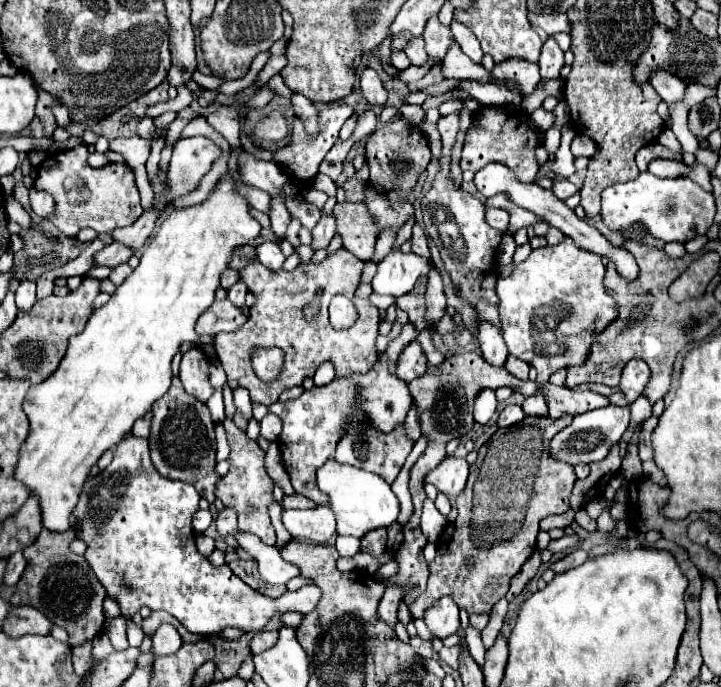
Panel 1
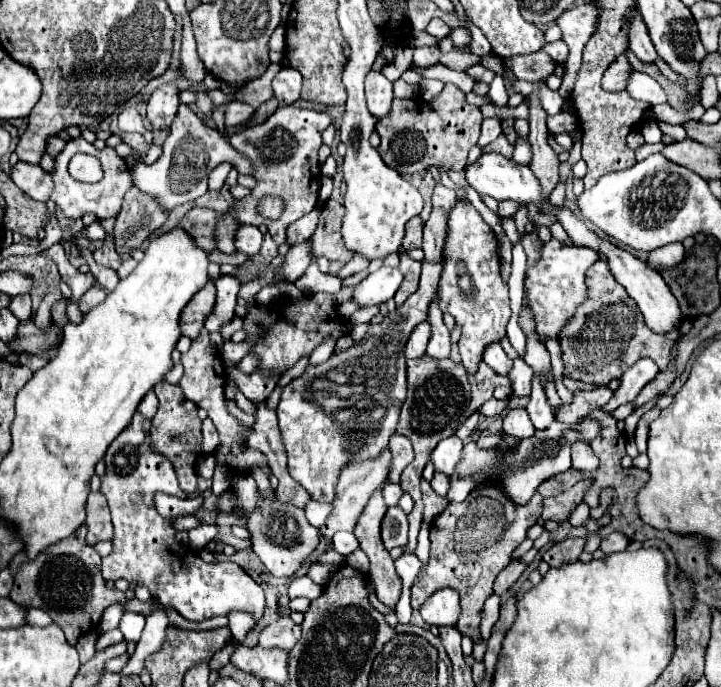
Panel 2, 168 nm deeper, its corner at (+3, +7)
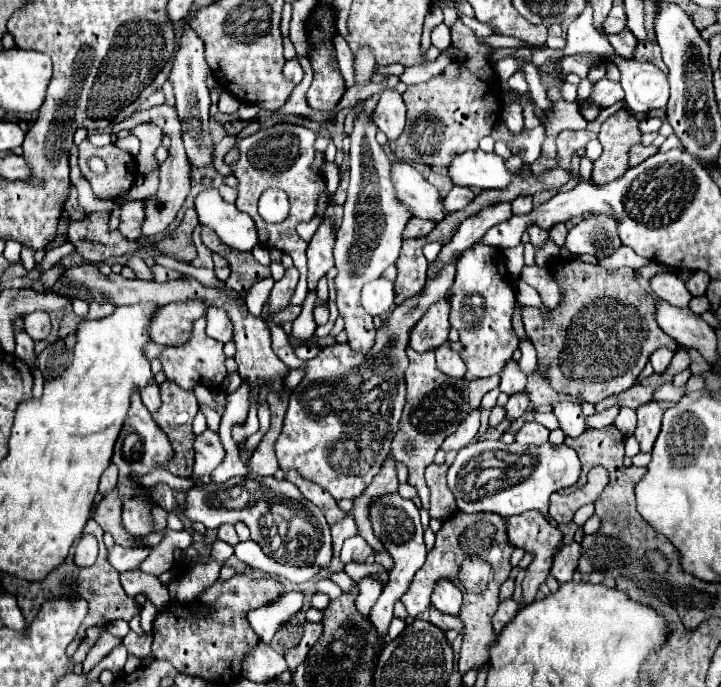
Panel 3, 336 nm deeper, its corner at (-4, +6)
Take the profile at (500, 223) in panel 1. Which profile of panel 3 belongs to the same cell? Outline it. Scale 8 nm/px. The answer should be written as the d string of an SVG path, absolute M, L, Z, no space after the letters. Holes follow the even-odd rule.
M519 196L517 200L511 202L511 208L513 208L513 214L529 214L533 210L531 196Z

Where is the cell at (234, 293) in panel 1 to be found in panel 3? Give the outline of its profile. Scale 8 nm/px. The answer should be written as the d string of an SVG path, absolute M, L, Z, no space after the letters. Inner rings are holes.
M213 308L207 310L207 334L219 342L229 342L233 338L233 324L225 312L225 308Z

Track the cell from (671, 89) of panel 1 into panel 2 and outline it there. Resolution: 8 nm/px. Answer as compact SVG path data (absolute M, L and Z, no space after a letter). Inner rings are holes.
M634 11L630 21L628 21L628 41L630 41L630 49L644 63L652 63L658 57L658 53L654 51L654 43L650 39L650 35L646 31L646 25L644 25L638 11Z

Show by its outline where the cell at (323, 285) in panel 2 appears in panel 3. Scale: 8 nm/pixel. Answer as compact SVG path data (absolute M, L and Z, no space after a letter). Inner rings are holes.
M313 290L313 292L309 292L309 296L303 302L303 312L293 320L293 332L289 336L291 348L297 348L297 346L307 344L307 340L313 336L313 332L317 328L317 324L313 320L313 314L311 314L315 302L317 302L317 292Z

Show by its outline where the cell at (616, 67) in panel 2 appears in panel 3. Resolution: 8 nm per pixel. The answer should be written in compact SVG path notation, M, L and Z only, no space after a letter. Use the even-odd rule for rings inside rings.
M599 80L593 86L593 92L589 96L599 108L609 108L615 102L623 100L623 92L621 92L621 84L613 82L613 80Z

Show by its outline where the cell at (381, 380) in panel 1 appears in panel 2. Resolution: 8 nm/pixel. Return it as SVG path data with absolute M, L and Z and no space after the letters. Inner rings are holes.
M444 255L440 263L424 261L418 291L388 313L382 323L372 325L364 339L348 349L334 351L322 365L308 365L300 377L284 387L278 403L278 421L288 451L288 469L314 501L332 501L336 497L338 475L344 467L352 461L376 459L388 447L388 439L396 431L402 399L406 399L404 345L410 331L428 317L442 261ZM318 403L336 403L336 423Z

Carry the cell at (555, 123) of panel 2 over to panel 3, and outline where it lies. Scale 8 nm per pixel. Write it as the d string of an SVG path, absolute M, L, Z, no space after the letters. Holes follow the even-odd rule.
M523 64L523 68L519 68L519 72L523 72L523 76L525 76L527 84L529 84L529 92L527 92L527 96L529 96L539 108L547 110L545 104L549 102L549 98L547 98L545 86L541 84L541 78L539 78L535 66L533 66L533 64Z

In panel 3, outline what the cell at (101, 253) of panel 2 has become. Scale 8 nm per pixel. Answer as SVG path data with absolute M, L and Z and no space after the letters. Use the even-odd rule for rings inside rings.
M131 258L131 260L127 262L127 266L137 274L137 278L151 280L151 270L149 270L149 266L147 266L141 258Z

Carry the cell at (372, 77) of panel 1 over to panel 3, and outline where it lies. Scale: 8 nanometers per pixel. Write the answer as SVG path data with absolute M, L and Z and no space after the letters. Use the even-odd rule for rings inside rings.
M383 90L373 110L373 120L389 140L397 140L405 126L405 104L397 90Z

